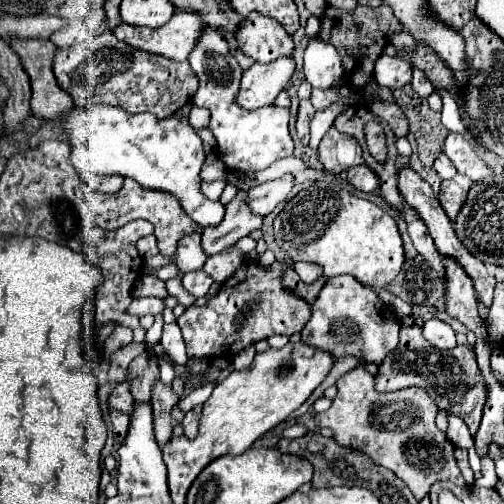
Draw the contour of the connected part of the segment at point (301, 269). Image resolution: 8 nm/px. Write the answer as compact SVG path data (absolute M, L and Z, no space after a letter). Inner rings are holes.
M297 262L293 268L295 268L295 272L299 274L299 278L301 278L305 284L311 284L311 282L315 282L315 280L319 280L319 278L323 276L323 270L314 263Z

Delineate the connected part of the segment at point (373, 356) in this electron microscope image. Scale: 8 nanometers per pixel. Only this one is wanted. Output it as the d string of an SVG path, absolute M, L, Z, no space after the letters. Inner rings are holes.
M333 276L325 282L325 286L321 288L317 300L311 306L311 320L307 322L307 326L301 332L301 340L309 346L315 346L323 352L329 352L333 358L347 358L347 356L355 356L359 358L363 364L381 364L385 360L385 356L389 352L393 352L399 344L399 328L401 328L401 320L397 320L397 316L383 304L383 300L377 296L377 292L373 288L363 288L363 284L359 284L357 280L351 280L351 276Z

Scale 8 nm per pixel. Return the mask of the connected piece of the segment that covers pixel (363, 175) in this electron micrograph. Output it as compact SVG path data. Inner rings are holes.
M355 166L355 168L349 168L347 172L347 180L349 184L359 190L359 192L375 192L379 188L379 182L377 182L377 176L367 168L367 166Z

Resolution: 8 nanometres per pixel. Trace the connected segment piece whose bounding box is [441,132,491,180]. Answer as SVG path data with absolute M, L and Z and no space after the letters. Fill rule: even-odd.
M449 132L441 152L455 164L459 174L465 174L471 180L483 180L491 168L477 156L477 152L471 148L471 144L463 138L463 134Z

